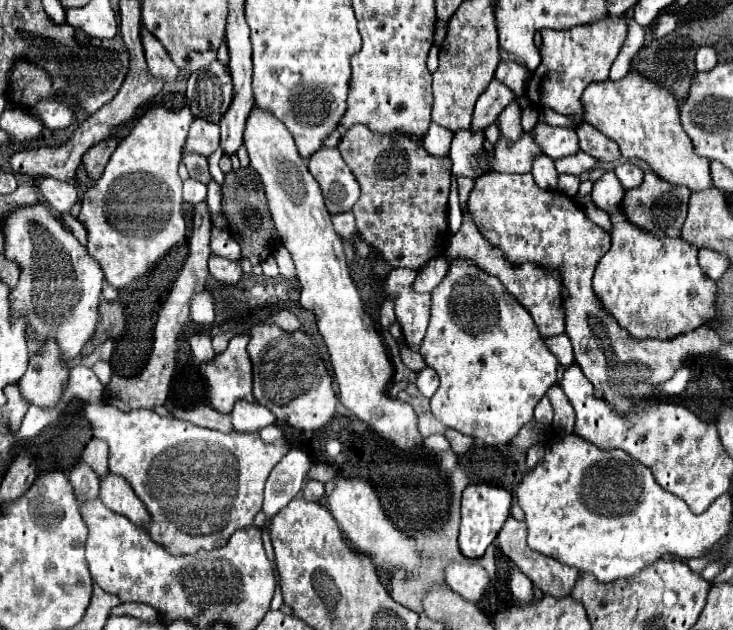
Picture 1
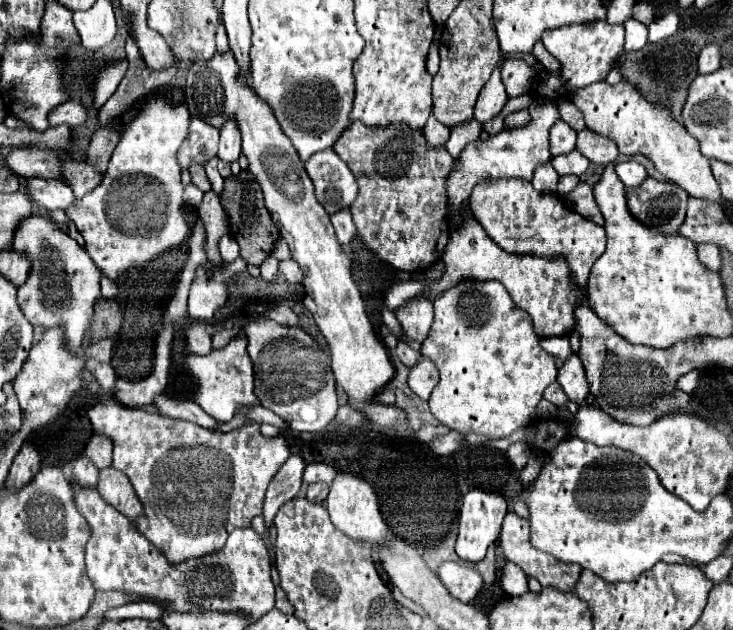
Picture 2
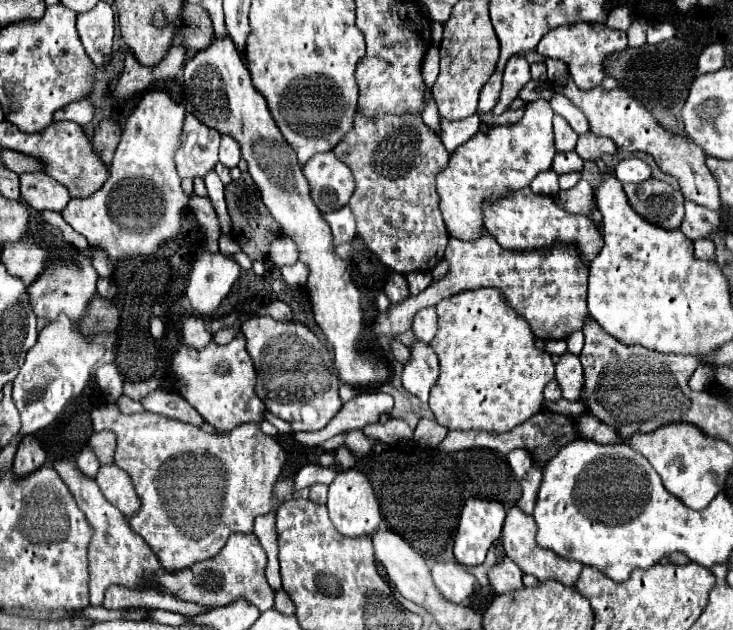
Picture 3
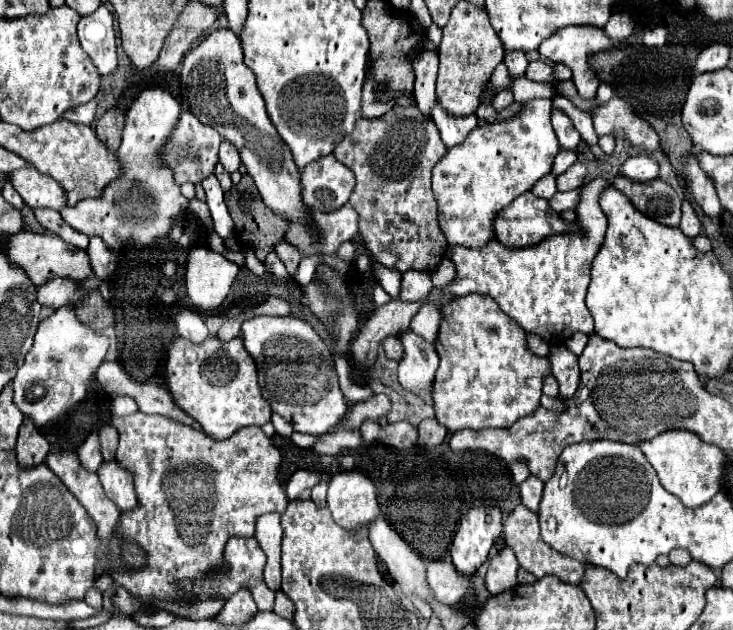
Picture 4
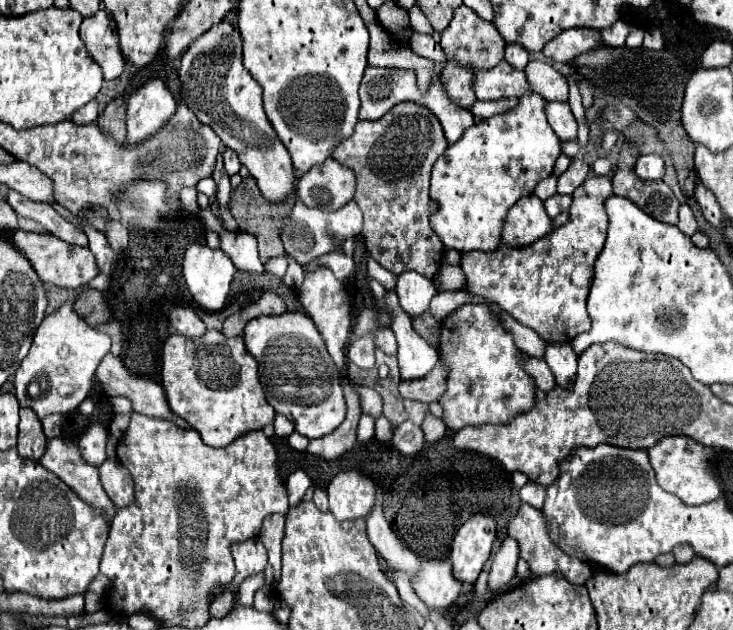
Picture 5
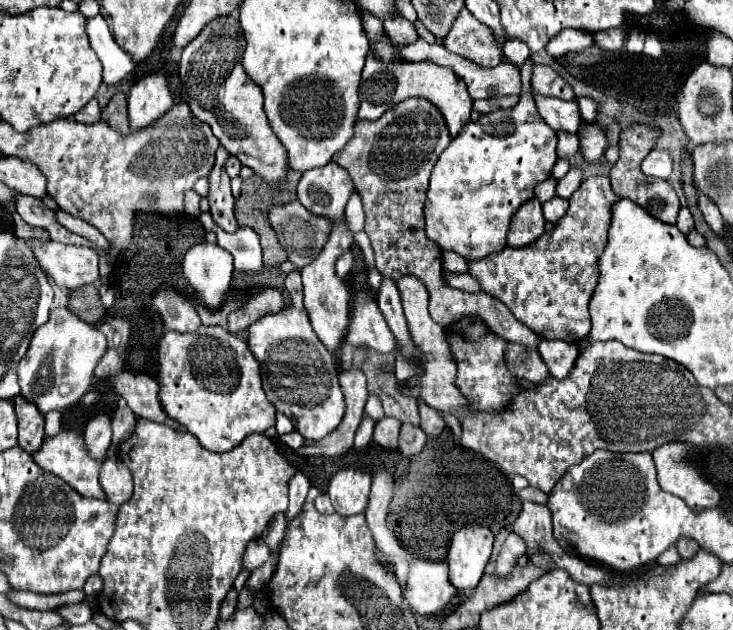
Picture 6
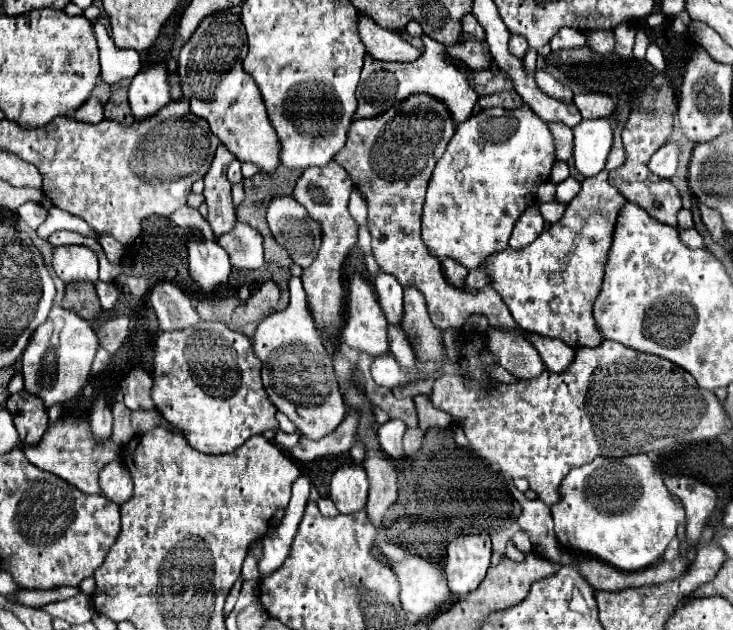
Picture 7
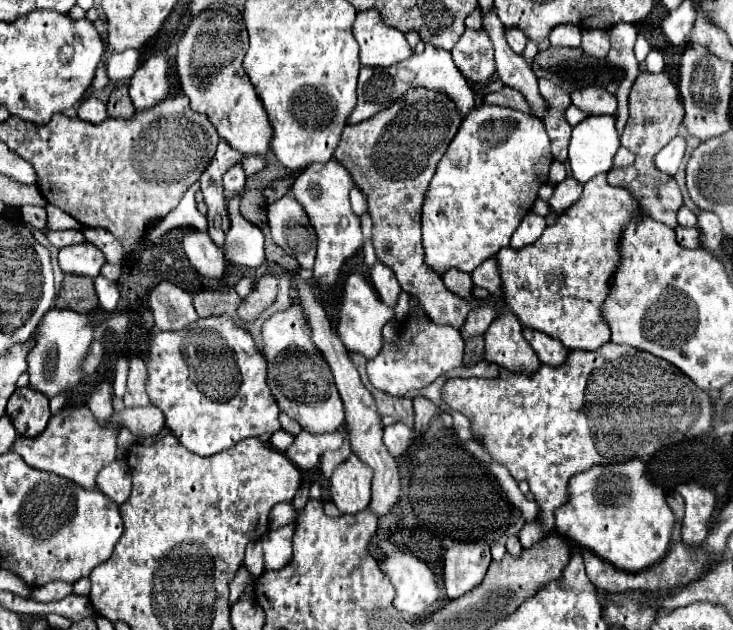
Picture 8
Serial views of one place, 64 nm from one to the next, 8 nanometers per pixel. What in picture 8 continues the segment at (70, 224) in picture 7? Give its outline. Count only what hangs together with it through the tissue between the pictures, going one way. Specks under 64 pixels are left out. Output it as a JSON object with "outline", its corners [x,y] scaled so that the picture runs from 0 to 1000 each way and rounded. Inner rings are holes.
{"outline":[[[63,327],[65,337],[65,362],[68,365],[90,365],[90,362],[112,362],[112,356],[106,349],[101,349],[95,340],[90,340],[87,333],[76,330],[76,327]]]}

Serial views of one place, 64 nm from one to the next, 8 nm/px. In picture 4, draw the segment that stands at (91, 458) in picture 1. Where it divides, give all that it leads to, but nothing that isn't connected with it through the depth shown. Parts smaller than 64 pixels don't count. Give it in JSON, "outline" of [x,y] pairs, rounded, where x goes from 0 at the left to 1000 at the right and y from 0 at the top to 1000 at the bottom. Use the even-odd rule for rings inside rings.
{"outline":[[[142,676],[134,686],[134,702],[136,702],[136,714],[139,714],[139,727],[145,733],[156,730],[158,721],[158,708],[161,708],[161,686],[153,676]]]}

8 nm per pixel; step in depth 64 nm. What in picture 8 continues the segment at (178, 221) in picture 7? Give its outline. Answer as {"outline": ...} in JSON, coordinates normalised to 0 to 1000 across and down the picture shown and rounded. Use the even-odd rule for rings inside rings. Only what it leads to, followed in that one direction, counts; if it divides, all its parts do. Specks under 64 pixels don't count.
{"outline":[[[267,289],[263,292],[248,317],[243,324],[243,330],[224,344],[224,349],[218,349],[205,365],[203,371],[198,375],[202,384],[213,384],[218,371],[235,365],[235,362],[251,362],[251,359],[259,359],[259,362],[270,362],[276,368],[284,365],[284,352],[281,352],[281,343],[276,343],[267,330],[266,310],[273,302],[273,292]]]}

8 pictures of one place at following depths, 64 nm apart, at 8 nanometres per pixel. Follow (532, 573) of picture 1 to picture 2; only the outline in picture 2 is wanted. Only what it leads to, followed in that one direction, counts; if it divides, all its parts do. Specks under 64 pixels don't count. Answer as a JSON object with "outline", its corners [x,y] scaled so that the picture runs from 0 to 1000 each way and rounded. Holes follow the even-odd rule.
{"outline":[[[693,813],[690,822],[688,822],[688,832],[685,832],[685,844],[682,844],[682,870],[688,873],[690,886],[701,895],[707,895],[723,917],[731,917],[742,933],[759,933],[764,940],[778,940],[783,937],[783,927],[794,908],[794,902],[786,902],[786,895],[769,895],[764,889],[759,889],[756,883],[748,883],[745,876],[737,876],[731,873],[726,863],[723,863],[723,832],[720,825],[715,822],[707,822],[701,813]]]}

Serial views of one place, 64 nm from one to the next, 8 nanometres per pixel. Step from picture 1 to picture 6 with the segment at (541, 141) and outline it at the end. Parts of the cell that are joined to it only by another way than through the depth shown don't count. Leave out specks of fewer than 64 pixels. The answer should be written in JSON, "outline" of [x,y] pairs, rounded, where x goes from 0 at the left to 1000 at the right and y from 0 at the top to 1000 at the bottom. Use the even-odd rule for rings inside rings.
{"outline":[[[729,149],[729,156],[731,156],[737,184],[745,190],[750,203],[756,203],[759,210],[769,206],[775,213],[786,213],[786,206],[791,203],[791,178],[786,162],[769,162],[769,159],[748,156],[737,149]]]}

